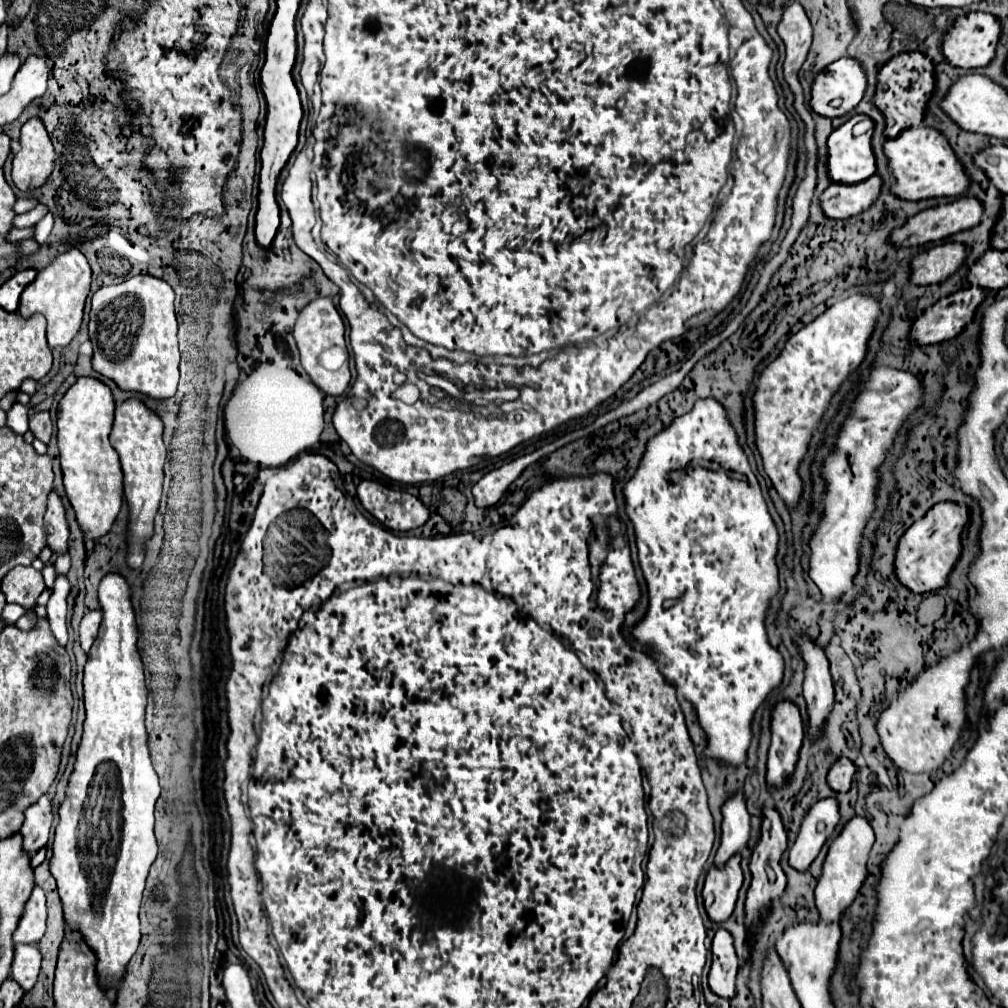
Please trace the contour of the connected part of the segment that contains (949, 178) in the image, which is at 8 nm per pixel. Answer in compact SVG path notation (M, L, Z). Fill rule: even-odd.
M916 127L904 131L896 139L888 139L886 155L890 159L890 169L896 177L894 195L902 199L930 199L930 197L958 197L968 189L968 173L964 171L964 165L956 159L956 153L952 147L948 147L948 141L940 131L934 127Z

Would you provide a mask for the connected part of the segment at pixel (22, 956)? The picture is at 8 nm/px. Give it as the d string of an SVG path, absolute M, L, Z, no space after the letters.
M14 945L14 963L12 963L12 979L24 991L30 991L40 973L42 955L36 945Z

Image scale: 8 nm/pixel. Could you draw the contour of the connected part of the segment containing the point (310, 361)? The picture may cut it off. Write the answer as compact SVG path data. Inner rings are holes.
M330 297L314 299L302 309L294 327L294 339L300 349L302 367L310 375L312 383L316 383L316 387L330 397L340 397L346 393L352 375L348 367L349 353L345 341L345 325Z

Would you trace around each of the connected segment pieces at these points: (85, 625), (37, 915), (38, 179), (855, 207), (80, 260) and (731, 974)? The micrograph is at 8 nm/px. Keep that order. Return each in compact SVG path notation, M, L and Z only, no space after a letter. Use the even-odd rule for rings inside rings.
M88 611L80 623L80 643L82 643L82 649L88 653L96 635L98 635L98 627L100 627L100 621L102 621L102 613L100 611Z
M34 887L12 939L14 943L38 943L44 931L46 931L46 895L40 887Z
M28 119L20 133L20 151L12 159L12 181L22 191L44 185L54 169L54 159L56 153L42 119Z
M872 175L854 185L832 183L822 195L822 209L832 219L854 217L874 205L882 191L882 177Z
M72 247L70 251L58 255L46 269L38 271L36 279L22 291L18 313L22 317L42 313L48 321L48 331L46 331L48 345L52 349L66 347L76 337L82 325L82 311L84 311L86 297L90 293L90 285L92 285L92 271L88 259L80 249Z
M718 929L712 941L712 967L708 975L710 989L718 997L734 999L736 973L738 973L738 959L732 945L732 935L726 929Z

